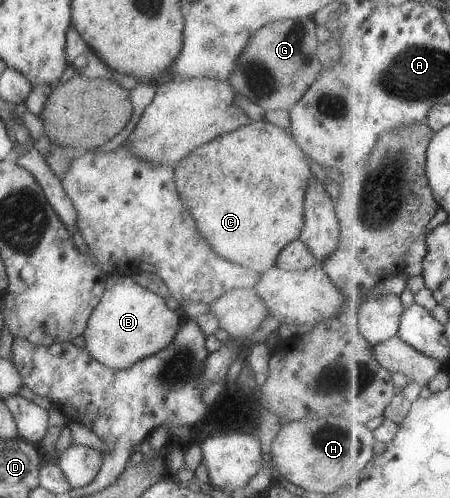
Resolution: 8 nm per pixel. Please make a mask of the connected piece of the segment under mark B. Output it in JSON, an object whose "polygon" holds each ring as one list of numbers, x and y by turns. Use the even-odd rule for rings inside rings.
{"polygon":[[107,275,103,287,102,296,92,309,82,334,85,338,85,349,94,360,113,369,127,369,137,360,156,354,172,342,180,328,179,310,169,310,162,297,135,284,129,275]]}

